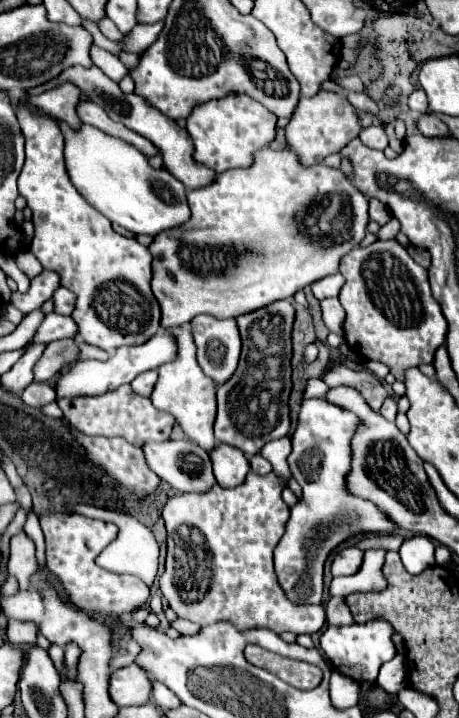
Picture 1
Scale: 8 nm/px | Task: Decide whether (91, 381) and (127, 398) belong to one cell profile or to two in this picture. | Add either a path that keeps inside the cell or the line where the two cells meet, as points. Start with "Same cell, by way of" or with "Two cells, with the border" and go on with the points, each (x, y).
Two cells, with the border (57, 399), (65, 397), (75, 398), (88, 397), (91, 395), (105, 395), (107, 391), (112, 391), (116, 388), (119, 388), (121, 385), (131, 383)

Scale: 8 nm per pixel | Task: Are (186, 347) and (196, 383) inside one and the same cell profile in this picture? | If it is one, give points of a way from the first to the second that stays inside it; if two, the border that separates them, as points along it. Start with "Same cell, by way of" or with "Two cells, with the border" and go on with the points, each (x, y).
Same cell, by way of (191, 365)

